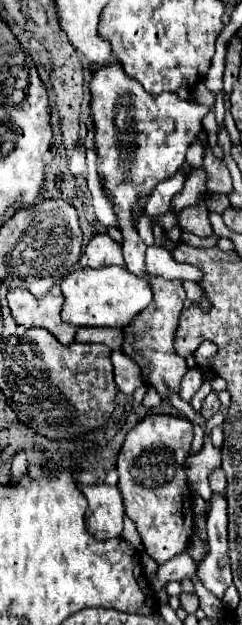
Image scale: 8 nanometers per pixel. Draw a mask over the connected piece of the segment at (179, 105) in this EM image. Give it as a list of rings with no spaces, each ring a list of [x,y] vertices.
[[[114,60],[94,72],[90,80],[90,94],[94,148],[100,158],[98,174],[114,204],[114,214],[122,232],[122,254],[126,268],[144,278],[146,244],[132,222],[138,216],[134,210],[142,198],[148,198],[160,182],[174,176],[184,164],[186,150],[202,132],[202,118],[210,108],[186,102],[176,92],[150,96],[144,88],[140,88],[140,84],[136,84],[136,80],[128,80],[120,64]]]

